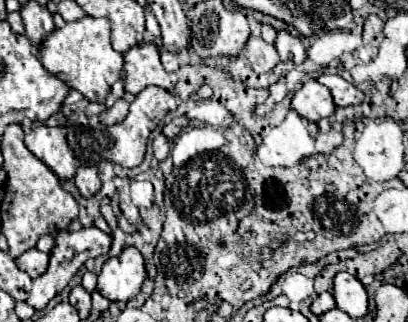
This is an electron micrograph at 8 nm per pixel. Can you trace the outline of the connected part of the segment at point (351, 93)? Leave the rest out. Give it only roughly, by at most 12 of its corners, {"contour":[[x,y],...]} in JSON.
{"contour":[[320,75],[338,107],[360,105],[364,93],[340,75]]}

